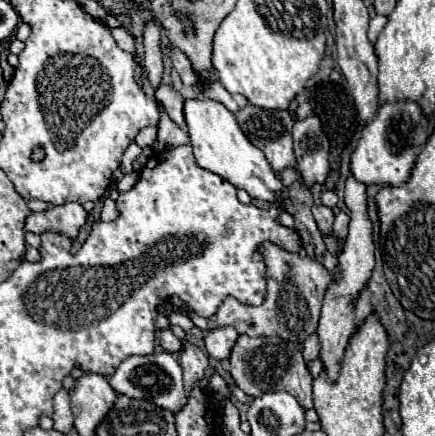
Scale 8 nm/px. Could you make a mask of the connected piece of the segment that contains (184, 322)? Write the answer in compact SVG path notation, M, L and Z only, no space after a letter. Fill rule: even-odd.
M172 312L172 314L168 316L168 320L170 320L170 324L180 326L180 328L184 328L184 330L192 330L192 328L194 328L192 320L190 320L186 314L182 314L182 312Z

